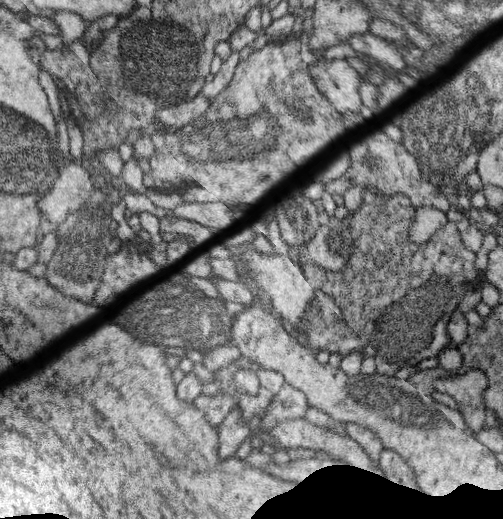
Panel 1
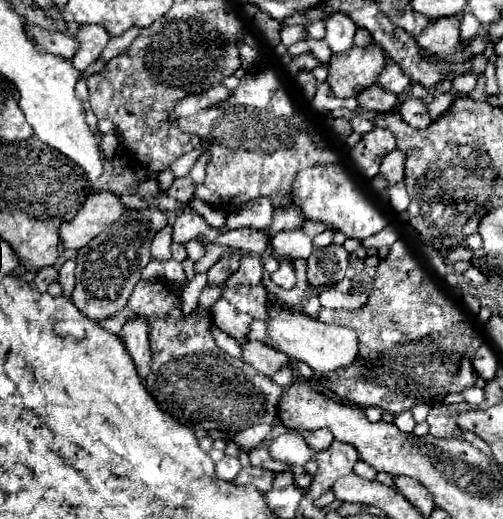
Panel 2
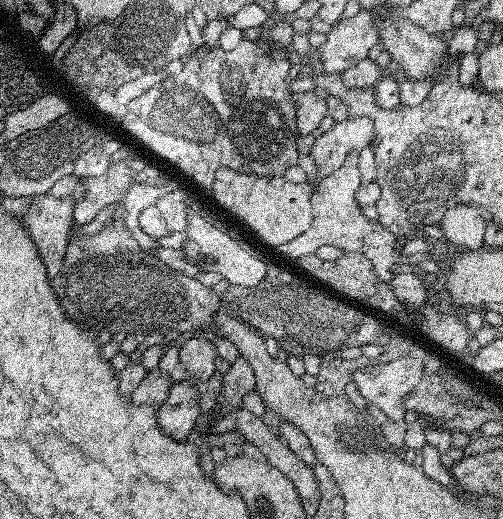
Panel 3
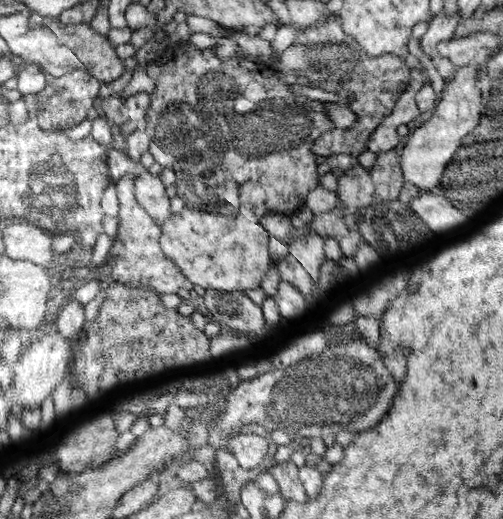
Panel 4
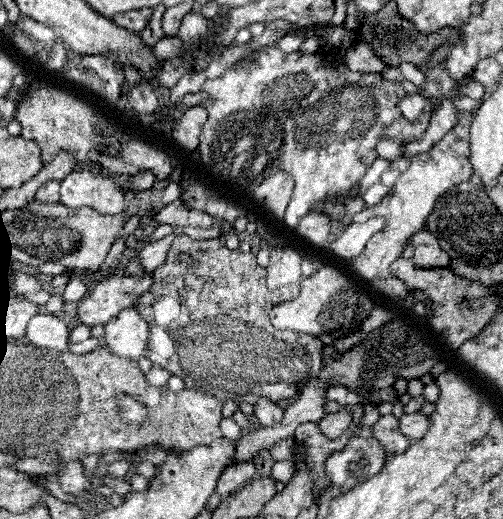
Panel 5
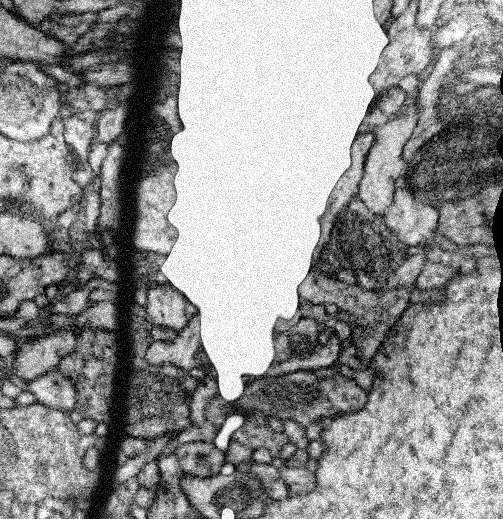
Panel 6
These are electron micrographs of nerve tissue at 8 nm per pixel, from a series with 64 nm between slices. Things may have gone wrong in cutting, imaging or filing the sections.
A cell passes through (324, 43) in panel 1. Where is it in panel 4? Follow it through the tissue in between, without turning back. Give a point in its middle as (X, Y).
(58, 58)

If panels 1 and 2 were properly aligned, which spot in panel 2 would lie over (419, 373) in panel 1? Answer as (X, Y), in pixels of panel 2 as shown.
(444, 409)

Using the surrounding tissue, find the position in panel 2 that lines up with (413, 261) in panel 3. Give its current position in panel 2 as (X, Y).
(450, 268)

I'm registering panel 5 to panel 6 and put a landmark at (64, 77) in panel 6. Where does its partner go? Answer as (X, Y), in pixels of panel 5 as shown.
(126, 72)

